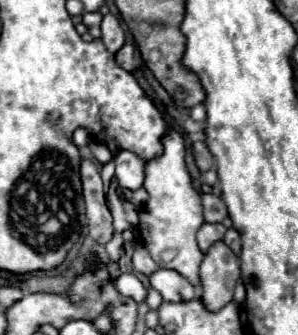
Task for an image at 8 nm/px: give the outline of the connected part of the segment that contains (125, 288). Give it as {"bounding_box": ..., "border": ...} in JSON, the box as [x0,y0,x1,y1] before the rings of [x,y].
{"bounding_box":[114,274,146,302],"border":[[[120,274],[114,280],[114,286],[120,294],[124,294],[128,298],[134,298],[136,302],[142,302],[146,298],[146,288],[142,286],[142,282],[134,274]]]}

